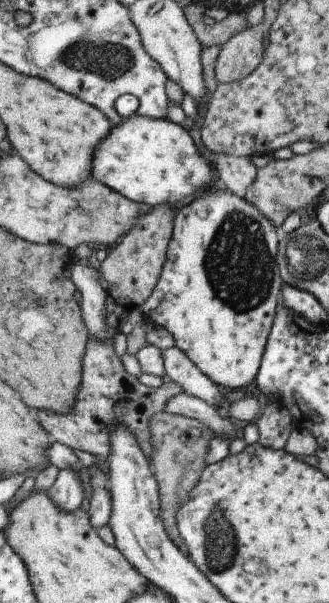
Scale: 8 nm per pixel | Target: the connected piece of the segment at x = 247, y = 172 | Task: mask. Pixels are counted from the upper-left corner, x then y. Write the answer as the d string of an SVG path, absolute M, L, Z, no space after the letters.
M213 154L212 161L211 165L218 177L218 186L233 195L243 195L255 179L256 168L248 157Z

